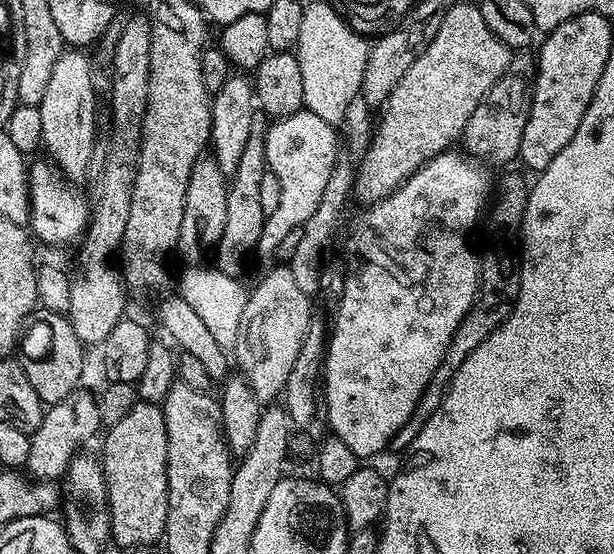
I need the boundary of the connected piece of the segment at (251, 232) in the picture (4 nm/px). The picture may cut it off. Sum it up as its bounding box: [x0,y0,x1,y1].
[215,113,269,275]

